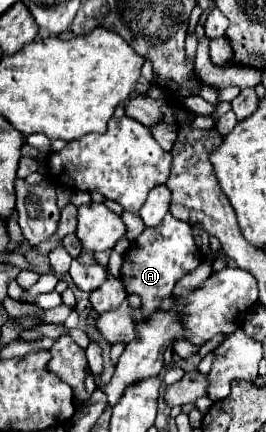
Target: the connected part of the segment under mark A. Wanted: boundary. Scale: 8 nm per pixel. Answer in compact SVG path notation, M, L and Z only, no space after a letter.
M171 212L155 228L145 228L129 246L121 264L121 280L127 294L137 294L145 304L145 314L151 314L165 296L173 294L175 282L201 264L201 252L195 246L191 226L177 220Z

